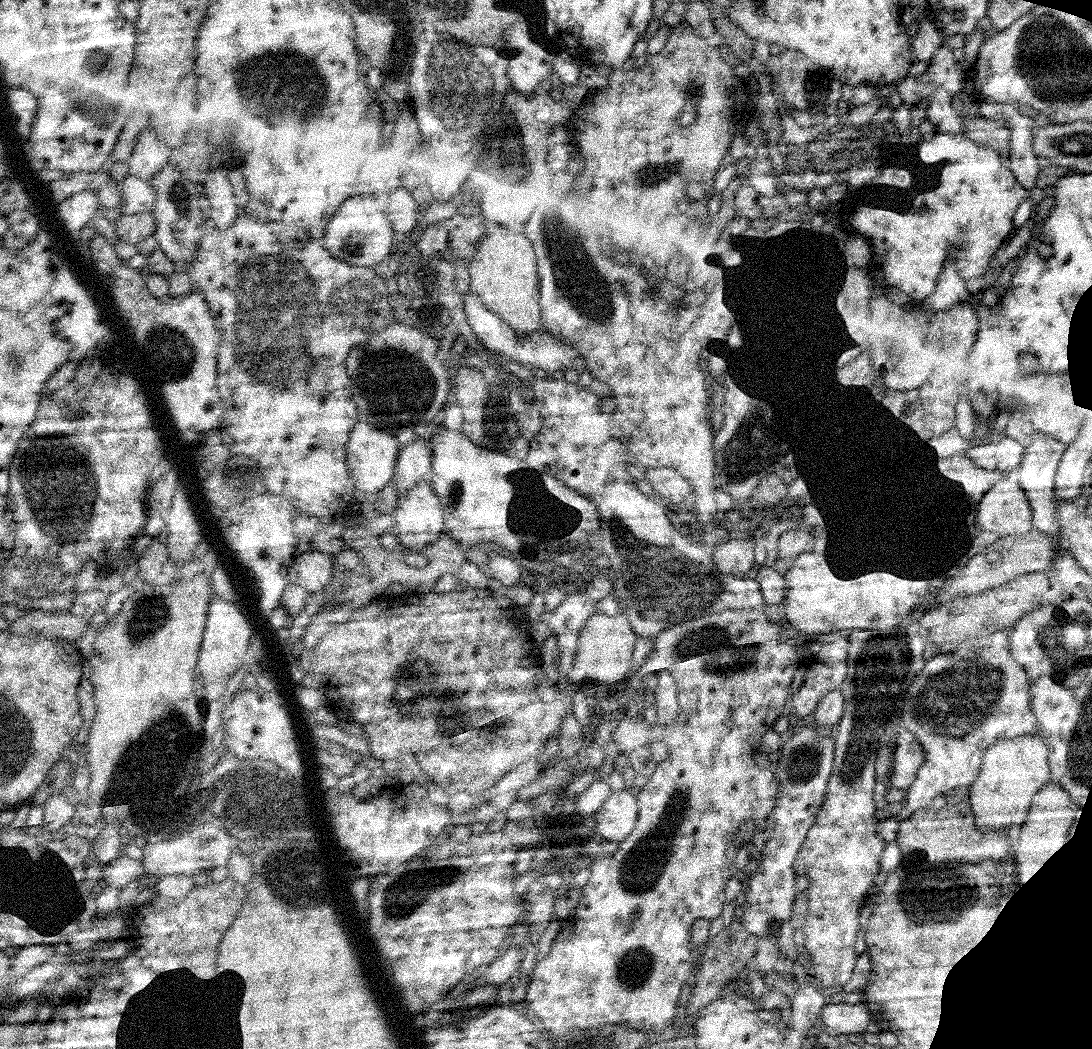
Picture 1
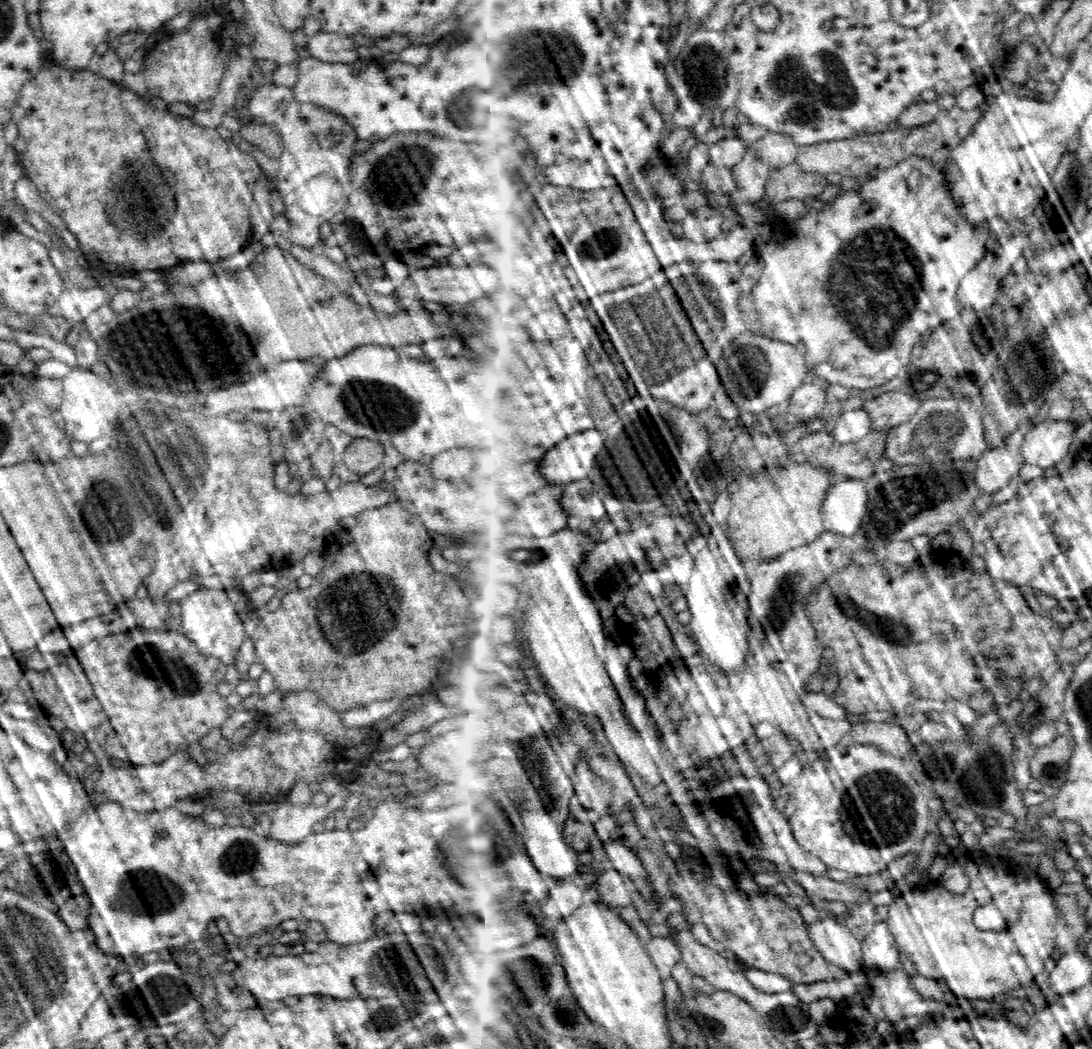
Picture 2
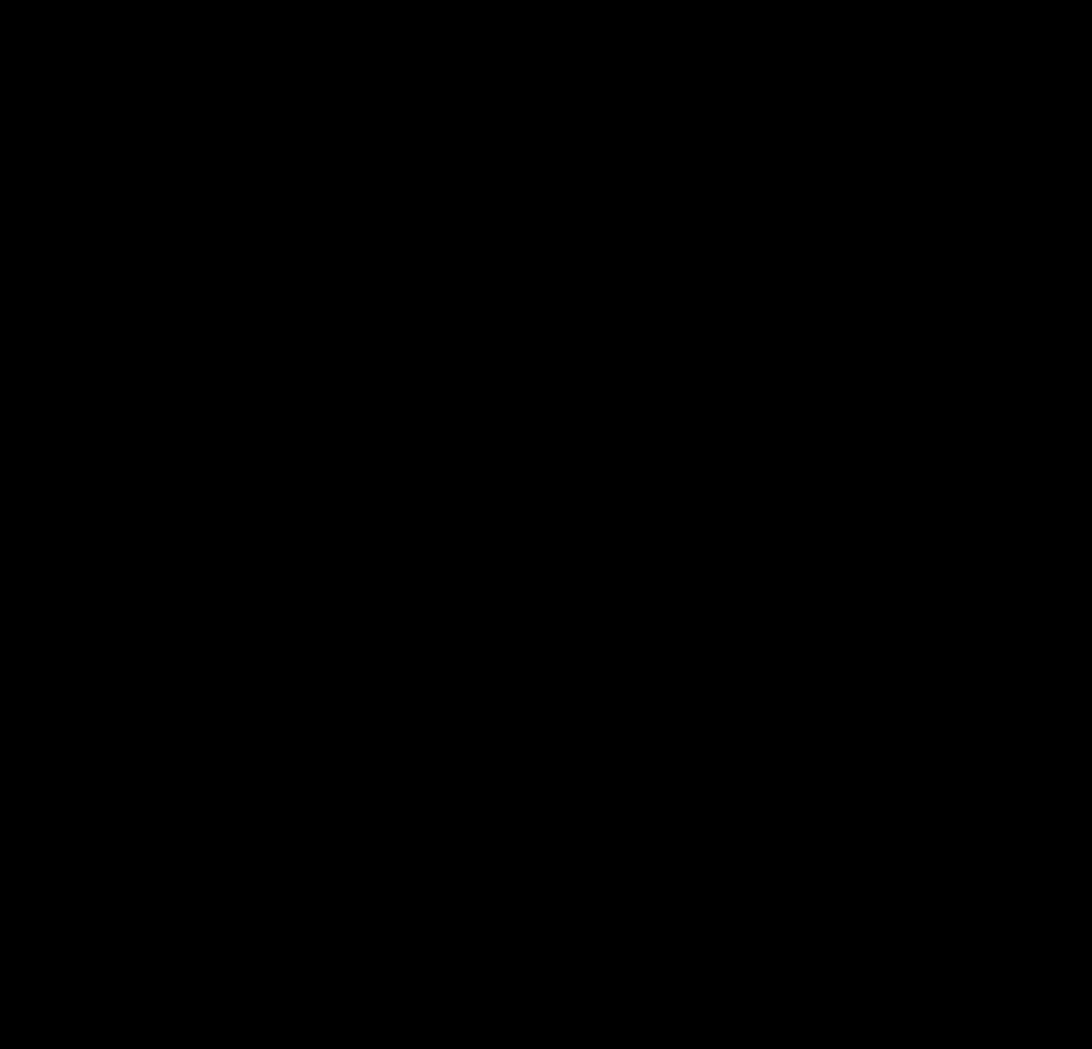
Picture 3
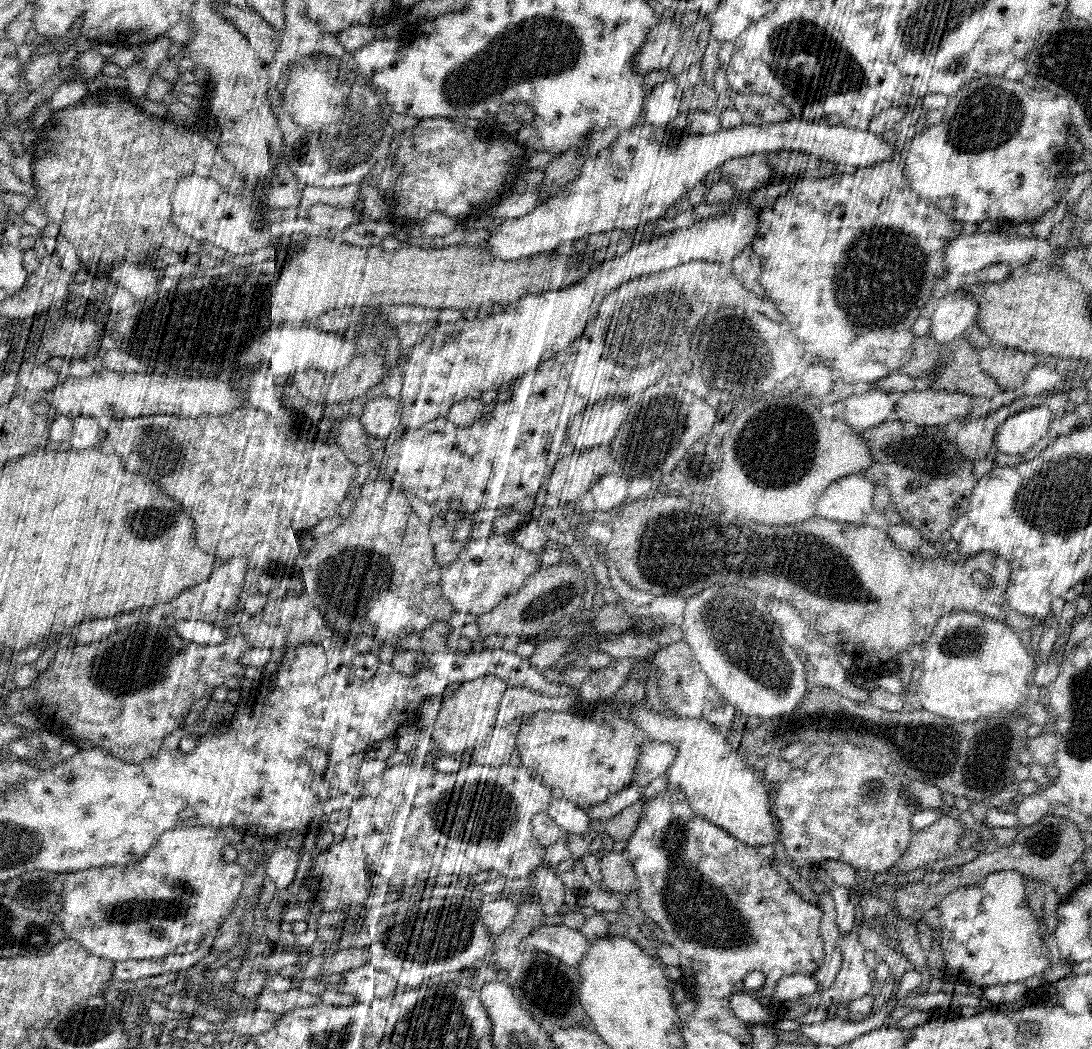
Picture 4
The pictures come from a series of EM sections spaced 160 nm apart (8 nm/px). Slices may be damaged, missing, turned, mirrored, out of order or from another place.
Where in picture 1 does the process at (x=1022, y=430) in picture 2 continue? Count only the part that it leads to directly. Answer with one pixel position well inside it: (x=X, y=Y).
(x=531, y=59)

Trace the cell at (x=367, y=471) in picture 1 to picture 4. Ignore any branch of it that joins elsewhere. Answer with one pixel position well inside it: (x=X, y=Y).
(x=595, y=428)

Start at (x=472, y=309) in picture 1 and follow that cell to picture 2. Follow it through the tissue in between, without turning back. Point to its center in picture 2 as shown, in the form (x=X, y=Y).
(x=718, y=589)

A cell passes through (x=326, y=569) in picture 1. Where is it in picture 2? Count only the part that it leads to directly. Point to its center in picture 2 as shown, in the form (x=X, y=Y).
(x=452, y=465)

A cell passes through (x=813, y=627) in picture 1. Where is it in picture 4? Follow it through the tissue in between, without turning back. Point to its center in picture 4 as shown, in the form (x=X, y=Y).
(x=630, y=1002)

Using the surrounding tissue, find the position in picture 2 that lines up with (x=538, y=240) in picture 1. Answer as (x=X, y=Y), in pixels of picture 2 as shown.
(x=817, y=543)

